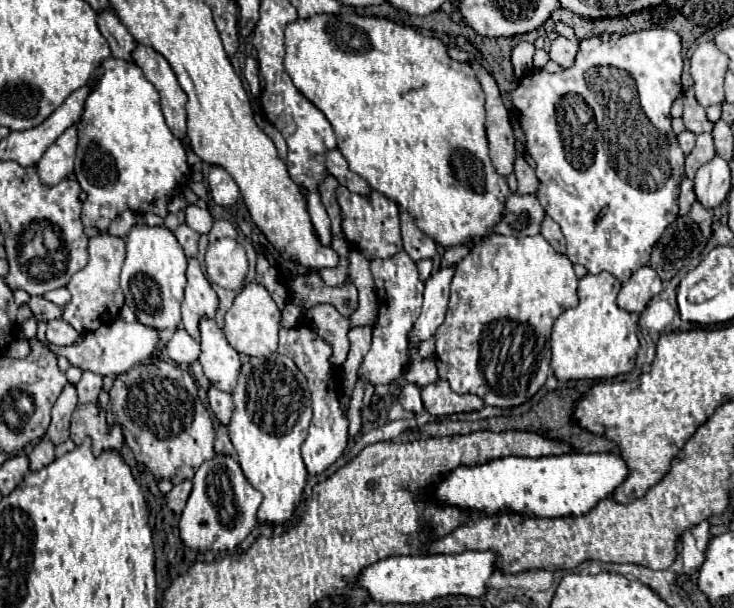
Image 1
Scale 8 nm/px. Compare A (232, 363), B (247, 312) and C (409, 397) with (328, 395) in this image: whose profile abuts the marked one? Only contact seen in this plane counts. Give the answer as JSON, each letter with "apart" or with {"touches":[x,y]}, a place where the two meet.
{"A":"apart","B":{"touches":[278,338]},"C":"apart"}

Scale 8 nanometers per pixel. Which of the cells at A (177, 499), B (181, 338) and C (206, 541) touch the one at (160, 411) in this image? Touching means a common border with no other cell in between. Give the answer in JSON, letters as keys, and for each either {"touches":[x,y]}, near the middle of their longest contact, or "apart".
{"A":{"touches":[182,481]},"B":{"touches":[177,364]},"C":{"touches":[200,465]}}

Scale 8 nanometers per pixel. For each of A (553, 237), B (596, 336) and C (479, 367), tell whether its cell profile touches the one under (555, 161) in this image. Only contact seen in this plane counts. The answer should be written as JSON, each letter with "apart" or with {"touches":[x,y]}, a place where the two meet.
{"A":{"touches":[561,231]},"B":{"touches":[609,273]},"C":{"touches":[569,259]}}

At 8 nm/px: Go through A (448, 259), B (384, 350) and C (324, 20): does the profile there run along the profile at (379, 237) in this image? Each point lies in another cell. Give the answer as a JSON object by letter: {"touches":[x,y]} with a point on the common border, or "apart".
{"A":"apart","B":{"touches":[388,257]},"C":{"touches":[387,197]}}

